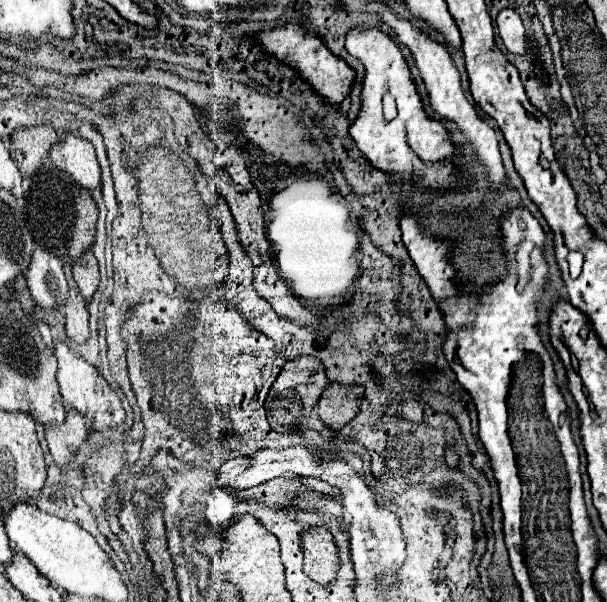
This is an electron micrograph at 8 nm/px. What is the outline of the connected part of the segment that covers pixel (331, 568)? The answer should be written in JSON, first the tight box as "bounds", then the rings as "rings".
{"bounds":[303,526,339,584],"rings":[[[327,526],[307,528],[303,534],[303,554],[305,554],[305,574],[319,584],[333,580],[339,566],[337,548]]]}

